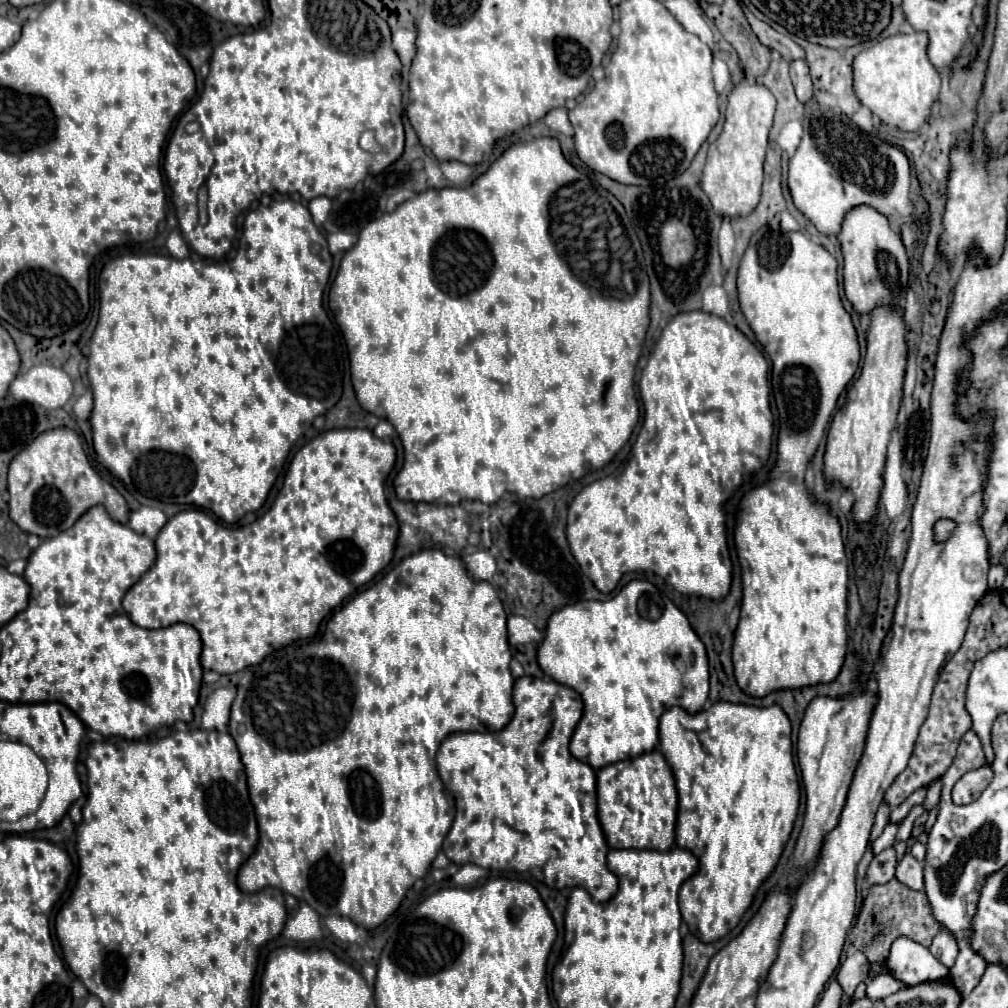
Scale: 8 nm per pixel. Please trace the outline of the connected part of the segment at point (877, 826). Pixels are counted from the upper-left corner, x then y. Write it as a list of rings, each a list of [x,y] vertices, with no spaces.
[[[882,802],[876,812],[874,824],[871,830],[870,841],[873,842],[883,832],[890,820],[890,807],[886,802]]]

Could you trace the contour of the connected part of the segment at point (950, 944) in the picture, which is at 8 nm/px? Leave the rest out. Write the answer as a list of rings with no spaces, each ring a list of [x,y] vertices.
[[[941,928],[941,932],[933,938],[933,944],[931,944],[931,954],[941,962],[945,964],[947,968],[953,966],[953,956],[955,956],[955,948],[957,948],[957,942],[953,940],[953,936]]]

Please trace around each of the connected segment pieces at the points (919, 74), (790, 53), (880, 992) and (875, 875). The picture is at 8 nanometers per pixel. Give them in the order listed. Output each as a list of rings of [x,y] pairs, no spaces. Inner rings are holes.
[[[925,32],[897,34],[877,42],[875,46],[863,50],[857,56],[853,64],[853,88],[861,104],[867,106],[883,124],[897,126],[899,130],[919,130],[931,118],[931,106],[939,100],[941,76],[927,58],[927,46],[929,46],[929,36],[925,36]]]
[[[745,10],[745,14],[747,14],[747,20],[749,20],[753,32],[755,32],[757,38],[761,40],[761,44],[765,44],[765,46],[769,46],[771,50],[779,52],[787,62],[805,58],[805,50],[803,50],[799,44],[795,44],[791,38],[787,38],[785,34],[773,30],[769,24],[765,24],[765,22],[759,20],[759,18],[755,18],[749,10]]]
[[[881,972],[867,982],[867,996],[873,1000],[883,1000],[883,998],[887,998],[903,988],[907,988],[907,984],[893,978],[889,972]]]
[[[887,848],[883,852],[879,852],[869,868],[867,868],[867,880],[871,884],[885,884],[889,882],[891,878],[895,878],[895,864],[897,864],[897,858],[895,858],[895,848]]]

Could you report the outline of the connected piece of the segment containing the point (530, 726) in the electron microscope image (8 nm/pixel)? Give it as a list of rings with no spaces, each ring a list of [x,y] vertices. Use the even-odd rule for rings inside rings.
[[[521,676],[513,686],[513,704],[513,720],[503,730],[487,734],[457,732],[447,736],[437,750],[439,776],[457,796],[457,814],[443,842],[443,852],[459,866],[473,862],[483,868],[531,872],[549,888],[583,888],[597,904],[609,902],[619,890],[619,880],[607,868],[609,846],[597,816],[595,770],[569,752],[571,734],[583,716],[583,700],[569,686]],[[545,716],[549,716],[551,728],[539,742],[539,718]]]

